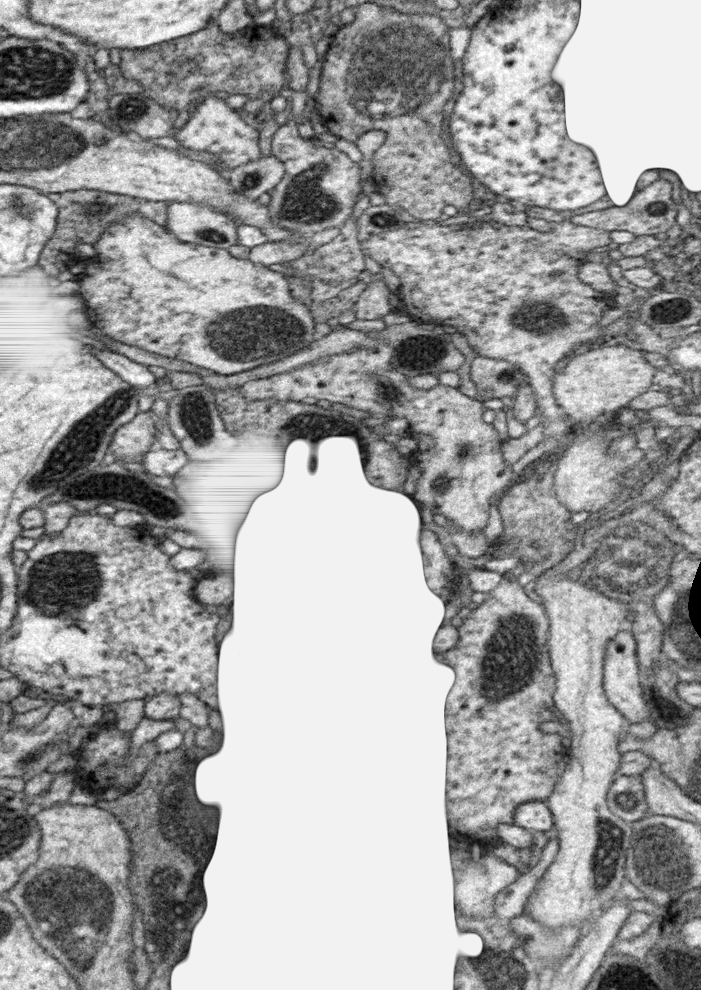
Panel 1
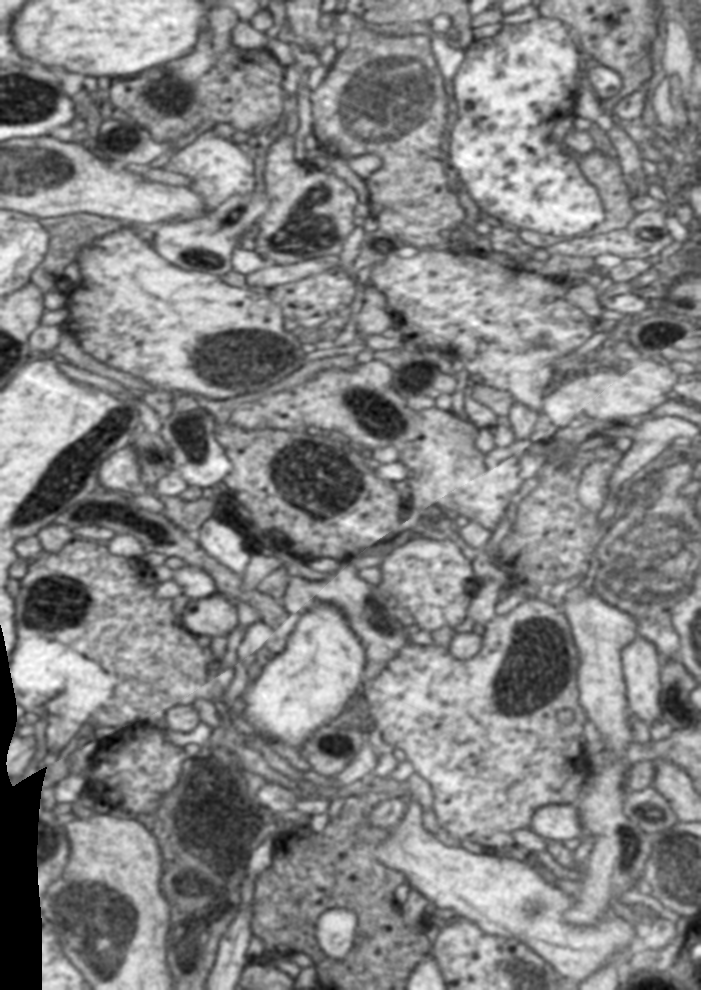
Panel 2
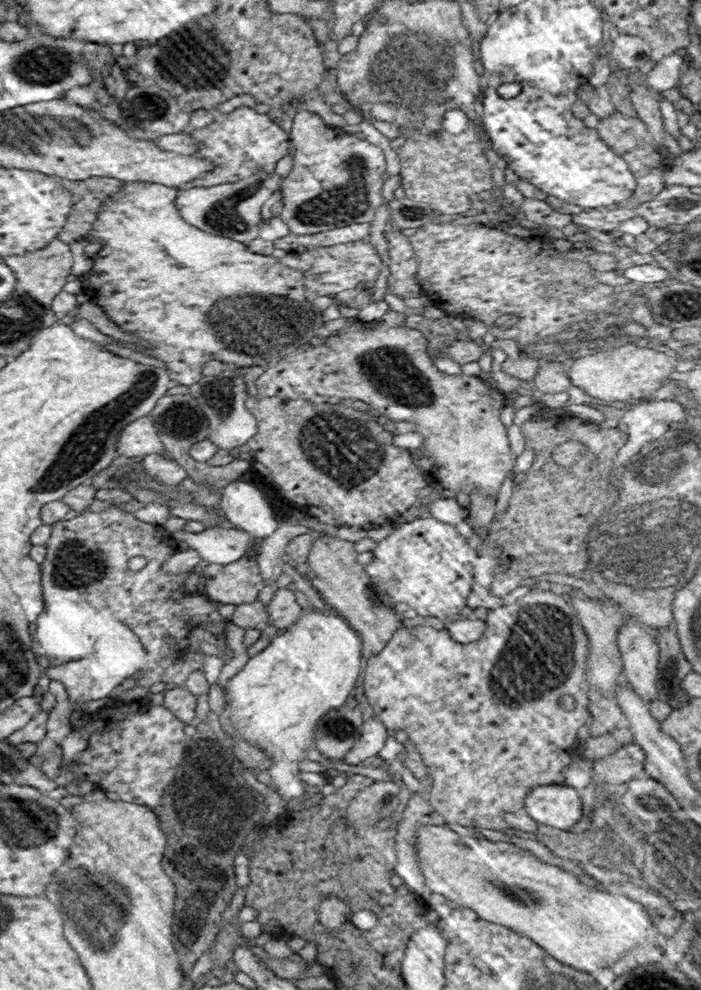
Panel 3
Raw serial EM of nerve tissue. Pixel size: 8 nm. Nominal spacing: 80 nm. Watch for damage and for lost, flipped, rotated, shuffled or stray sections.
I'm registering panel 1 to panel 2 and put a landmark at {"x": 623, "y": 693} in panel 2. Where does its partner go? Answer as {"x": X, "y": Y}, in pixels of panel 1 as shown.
{"x": 602, "y": 685}

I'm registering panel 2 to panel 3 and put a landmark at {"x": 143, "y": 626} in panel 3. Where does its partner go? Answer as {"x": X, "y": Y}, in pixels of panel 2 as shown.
{"x": 119, "y": 661}

